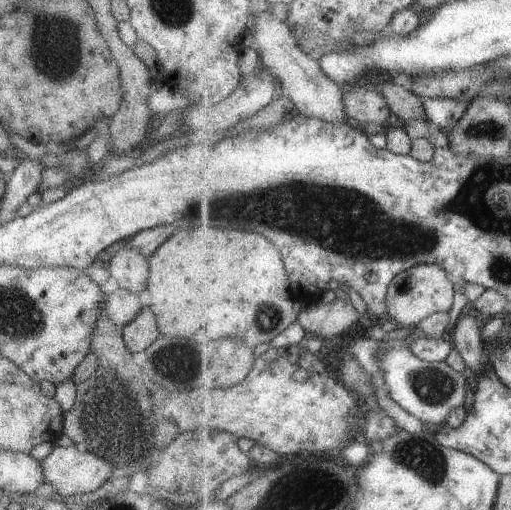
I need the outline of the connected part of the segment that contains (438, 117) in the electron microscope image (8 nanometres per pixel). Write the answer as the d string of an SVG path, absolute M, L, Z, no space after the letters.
M424 98L427 119L444 132L449 132L454 129L455 125L458 125L470 104L470 101L460 101L460 99Z

